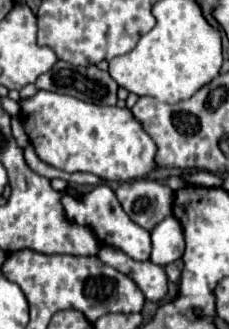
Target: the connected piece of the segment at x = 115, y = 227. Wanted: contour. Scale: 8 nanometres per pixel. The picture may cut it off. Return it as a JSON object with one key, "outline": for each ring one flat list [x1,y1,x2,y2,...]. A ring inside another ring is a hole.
{"outline":[[101,184,97,186,95,190,91,190,89,194,83,194,79,200,75,198,65,198,65,212,71,220,79,222,79,224,85,224,89,226,97,240,101,244,111,244,119,250,123,250,127,256,131,256,133,260,149,260,149,254,151,254,151,236,145,228,137,226,121,208,119,200,115,198,115,192,107,186,107,184]]}

